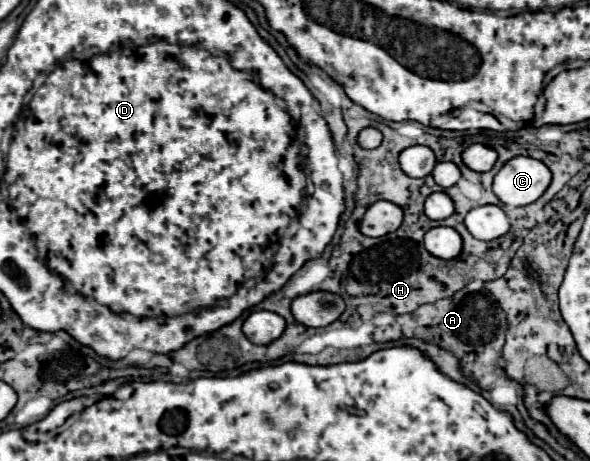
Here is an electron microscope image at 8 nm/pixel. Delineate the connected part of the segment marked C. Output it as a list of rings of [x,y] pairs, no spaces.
[[[516,156],[494,176],[494,194],[506,206],[528,206],[550,186],[552,172],[534,158]]]

